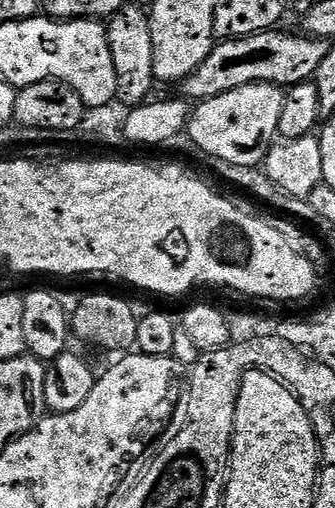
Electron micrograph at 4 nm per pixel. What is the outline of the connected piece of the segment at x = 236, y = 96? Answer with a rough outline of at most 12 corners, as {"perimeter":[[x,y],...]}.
{"perimeter":[[282,86],[200,102],[187,126],[214,162],[260,166],[278,140]]}

